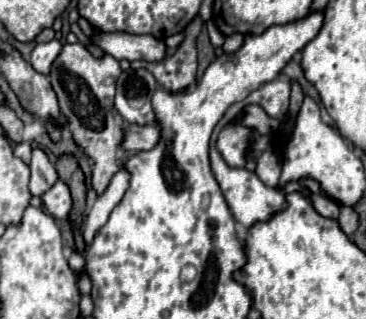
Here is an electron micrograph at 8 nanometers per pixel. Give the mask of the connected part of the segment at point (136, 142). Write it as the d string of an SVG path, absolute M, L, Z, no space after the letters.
M125 124L125 150L127 152L139 152L139 150L151 150L159 144L161 128L155 124L151 126L131 126Z

